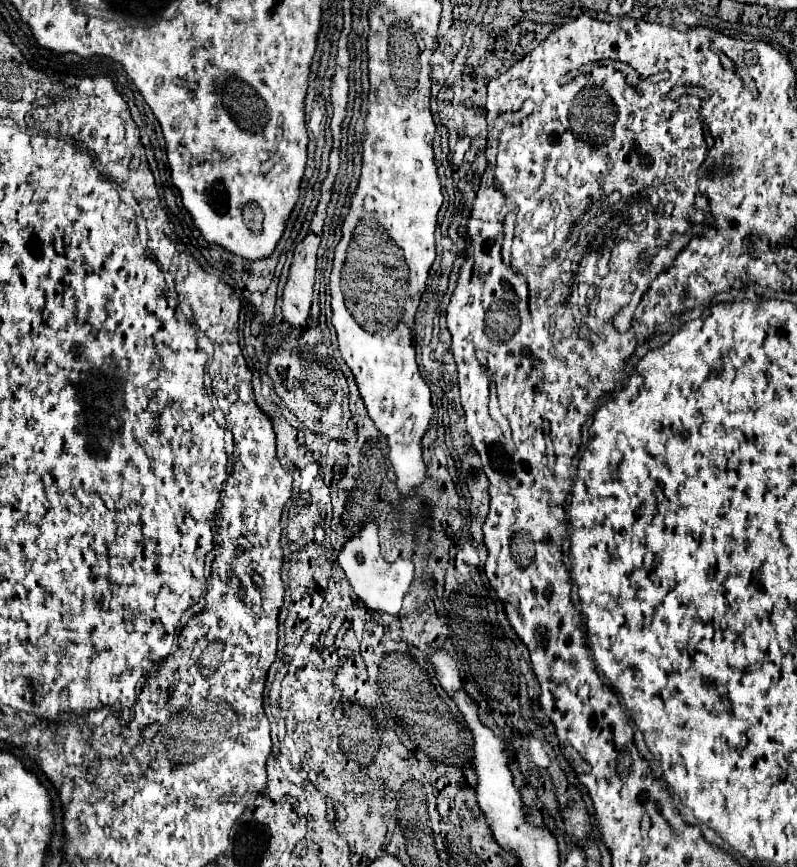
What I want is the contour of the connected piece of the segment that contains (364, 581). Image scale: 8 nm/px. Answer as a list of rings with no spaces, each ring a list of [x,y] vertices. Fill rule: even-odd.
[[[369,556],[367,558],[337,558],[339,566],[347,574],[347,580],[351,582],[357,596],[365,602],[371,610],[383,610],[387,614],[399,614],[401,598],[409,590],[409,584],[413,580],[413,562],[411,560],[397,560],[391,564],[385,564],[381,572],[369,572]]]

